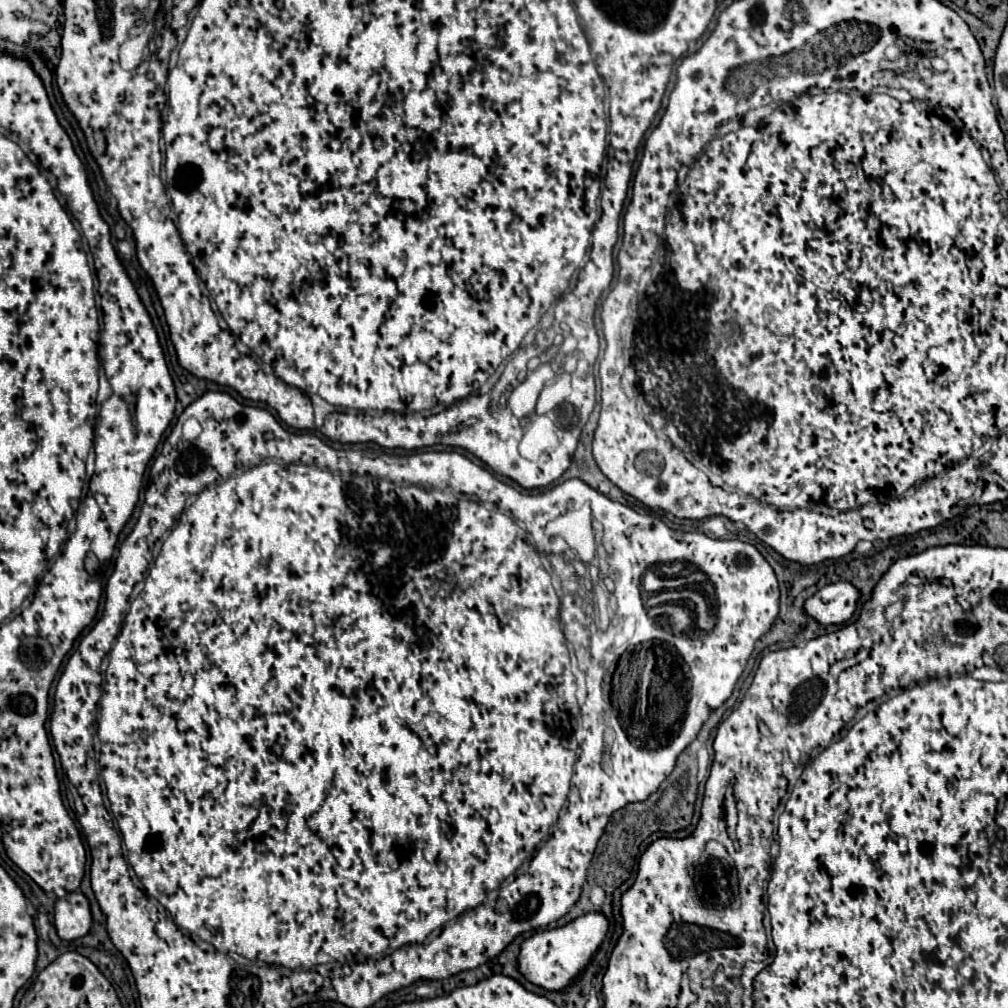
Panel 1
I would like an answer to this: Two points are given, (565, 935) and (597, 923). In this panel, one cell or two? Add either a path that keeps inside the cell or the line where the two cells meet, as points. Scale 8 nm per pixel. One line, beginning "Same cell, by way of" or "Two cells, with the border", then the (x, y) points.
Same cell, by way of (586, 931)

